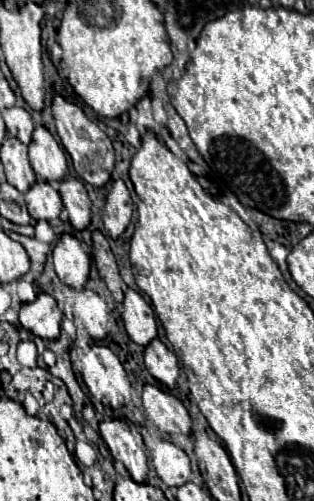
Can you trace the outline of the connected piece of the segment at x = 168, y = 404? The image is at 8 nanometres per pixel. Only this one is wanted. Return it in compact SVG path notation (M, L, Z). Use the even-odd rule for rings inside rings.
M146 384L142 392L142 404L144 404L148 420L158 430L168 432L168 434L188 434L190 432L192 420L188 416L188 410L172 394L166 394L158 386Z

